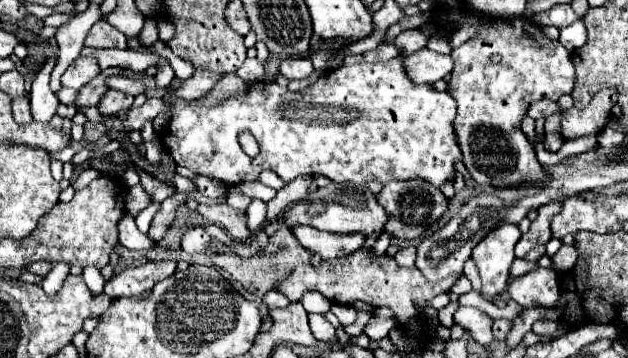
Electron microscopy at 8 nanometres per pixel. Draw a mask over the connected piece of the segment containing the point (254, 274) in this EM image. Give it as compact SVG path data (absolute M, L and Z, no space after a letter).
M281 224L281 228L279 228L275 234L269 236L269 244L267 244L261 252L257 252L257 254L253 254L253 256L249 256L249 258L241 258L241 256L237 256L237 254L223 254L223 252L211 252L209 258L211 258L211 262L213 262L215 266L227 270L235 280L239 280L247 292L251 292L251 294L255 294L255 296L263 296L265 292L273 290L273 286L275 286L285 274L289 274L289 270L293 270L293 266L297 266L297 264L301 264L301 262L309 262L311 252L305 250L305 248L297 242L297 238L295 238L295 234L291 232L289 226Z

